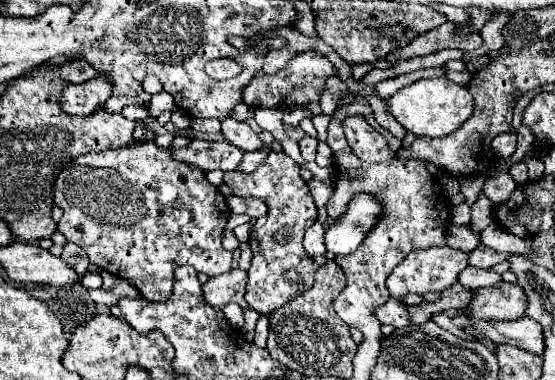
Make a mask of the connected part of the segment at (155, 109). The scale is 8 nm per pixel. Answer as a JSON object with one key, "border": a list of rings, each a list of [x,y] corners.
{"border":[[[160,92],[160,94],[154,94],[152,100],[148,102],[148,118],[156,120],[162,112],[172,112],[174,110],[174,98],[168,94],[168,92]]]}

